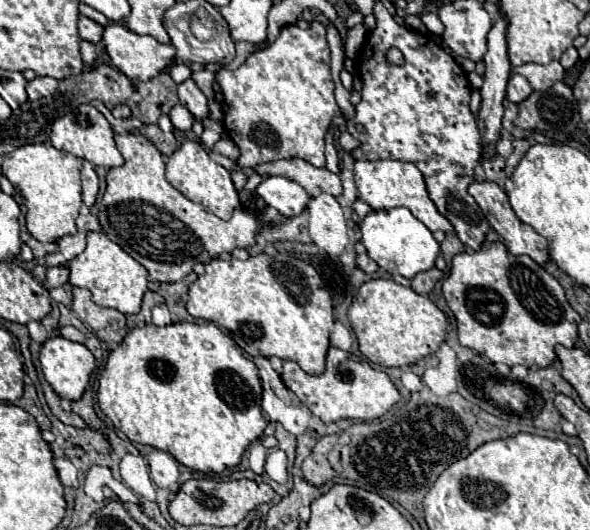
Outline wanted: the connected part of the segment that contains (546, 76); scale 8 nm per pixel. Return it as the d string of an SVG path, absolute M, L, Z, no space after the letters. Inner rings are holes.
M551 61L549 65L527 63L527 65L521 65L521 67L513 67L513 73L527 77L527 81L531 83L531 87L535 91L545 91L545 89L553 87L557 81L563 79L565 69L561 67L559 61Z

